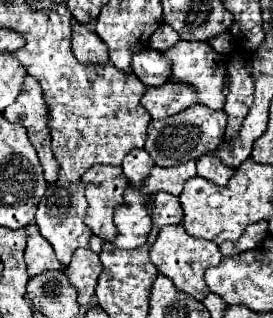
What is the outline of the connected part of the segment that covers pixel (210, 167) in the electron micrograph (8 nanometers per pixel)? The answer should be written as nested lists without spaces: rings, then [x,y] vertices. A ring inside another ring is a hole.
[[[206,153],[204,157],[200,157],[196,161],[196,165],[198,165],[198,175],[216,183],[216,185],[226,185],[228,179],[234,175],[234,169],[224,165],[222,161],[218,161],[216,155]]]

